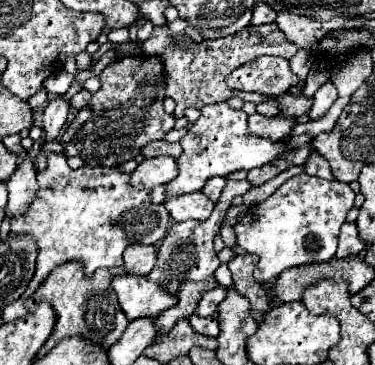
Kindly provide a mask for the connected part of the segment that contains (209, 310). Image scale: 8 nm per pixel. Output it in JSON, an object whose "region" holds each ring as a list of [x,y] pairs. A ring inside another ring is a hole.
{"region":[[[218,286],[216,290],[210,290],[202,296],[202,300],[198,302],[198,308],[196,308],[196,316],[210,316],[216,312],[218,304],[224,300],[226,296],[226,288]]]}

